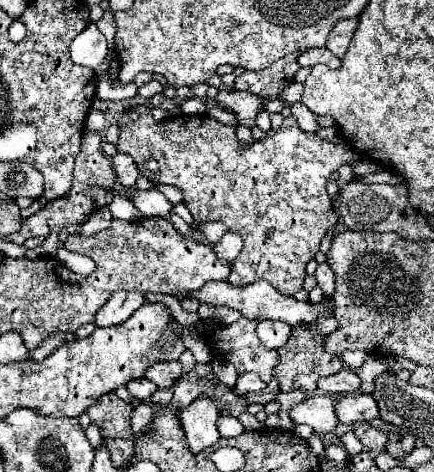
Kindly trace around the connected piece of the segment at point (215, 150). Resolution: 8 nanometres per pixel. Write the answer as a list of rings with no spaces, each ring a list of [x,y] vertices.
[[[130,106],[126,112],[138,112],[138,118],[120,126],[118,150],[130,154],[136,160],[140,175],[156,184],[170,184],[180,188],[184,206],[192,212],[194,222],[202,224],[220,220],[232,232],[244,238],[244,248],[232,262],[228,282],[234,286],[246,286],[256,280],[266,280],[280,294],[294,296],[302,288],[308,260],[316,256],[322,238],[336,224],[336,214],[326,192],[328,178],[340,166],[358,162],[362,158],[360,152],[352,150],[350,144],[332,144],[314,132],[308,134],[300,130],[292,116],[284,118],[284,124],[278,132],[270,130],[264,140],[256,140],[250,146],[244,146],[232,126],[224,126],[206,114],[168,116],[162,122],[154,122],[146,106]]]

